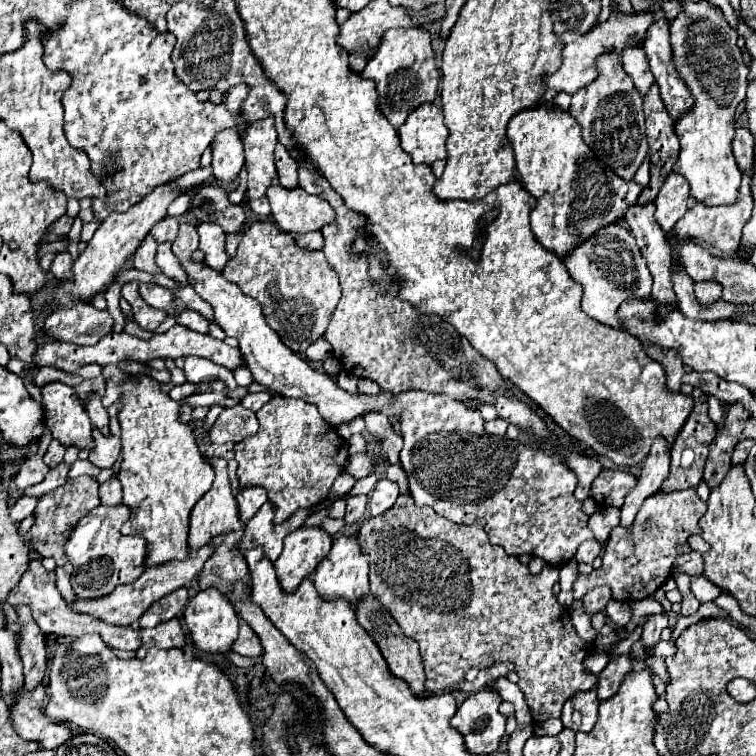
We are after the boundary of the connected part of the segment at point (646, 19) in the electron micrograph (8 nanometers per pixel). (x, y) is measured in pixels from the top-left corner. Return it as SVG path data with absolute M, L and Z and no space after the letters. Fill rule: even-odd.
M645 11L645 13L635 13L635 15L619 15L619 13L613 13L605 23L597 25L593 31L581 35L581 33L573 33L573 31L565 31L561 37L561 41L565 41L563 45L563 51L561 51L561 67L551 73L551 75L545 75L543 77L543 83L545 87L549 89L555 89L555 91L567 91L567 93L575 93L579 87L591 83L591 79L595 79L597 71L593 67L595 63L595 57L601 55L603 51L615 47L617 51L623 51L625 47L625 41L627 37L635 37L635 41L643 41L645 39L645 33L647 33L647 27L653 23L651 19L651 13Z

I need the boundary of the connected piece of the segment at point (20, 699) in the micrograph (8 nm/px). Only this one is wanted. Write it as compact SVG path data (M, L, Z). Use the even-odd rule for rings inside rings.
M25 687L13 693L9 715L15 731L27 741L41 741L41 749L57 749L61 743L71 739L71 731L63 725L53 723L43 715L43 703L47 703L45 687L27 691Z

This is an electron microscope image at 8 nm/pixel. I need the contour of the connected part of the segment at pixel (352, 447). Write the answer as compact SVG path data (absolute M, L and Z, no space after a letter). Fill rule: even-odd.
M351 435L349 439L349 455L353 453L367 453L367 441L363 435Z

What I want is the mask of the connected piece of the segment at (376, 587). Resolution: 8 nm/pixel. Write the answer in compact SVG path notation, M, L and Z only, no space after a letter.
M399 495L397 503L383 515L379 517L369 517L361 529L359 529L359 543L361 543L361 551L367 553L371 557L371 591L373 595L389 609L389 613L393 615L393 619L399 623L399 627L403 629L403 633L411 639L415 639L419 643L419 651L421 651L421 657L423 657L423 665L425 665L425 689L429 693L443 693L447 689L453 689L457 687L459 683L463 683L463 675L467 673L467 669L471 667L477 667L477 669L483 669L483 667L491 667L496 663L511 662L515 663L515 673L519 675L519 687L525 695L525 701L529 705L529 711L533 715L533 721L535 723L541 723L541 721L547 721L551 717L559 717L561 715L561 707L565 703L567 697L571 697L573 693L577 691L587 691L595 685L595 675L587 673L583 669L583 659L585 655L591 651L591 647L575 633L573 625L571 625L571 615L569 615L569 609L561 607L555 599L555 595L551 593L551 587L555 581L559 581L559 569L557 567L543 567L541 573L537 575L531 575L527 565L519 563L517 557L511 557L505 553L503 547L493 547L489 543L489 537L483 529L479 529L477 525L457 525L453 521L447 521L443 517L439 517L435 511L431 511L431 507L417 507L411 499L411 495Z

